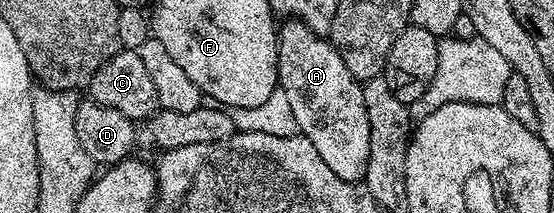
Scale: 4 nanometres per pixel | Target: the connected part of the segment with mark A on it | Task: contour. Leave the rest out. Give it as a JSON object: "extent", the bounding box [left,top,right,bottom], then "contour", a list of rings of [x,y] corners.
{"extent":[278,19,370,182],"contour":[[[297,19],[284,20],[278,28],[278,86],[287,95],[298,132],[318,150],[319,157],[343,180],[358,182],[370,157],[370,126],[362,84],[354,78],[336,47]]]}

